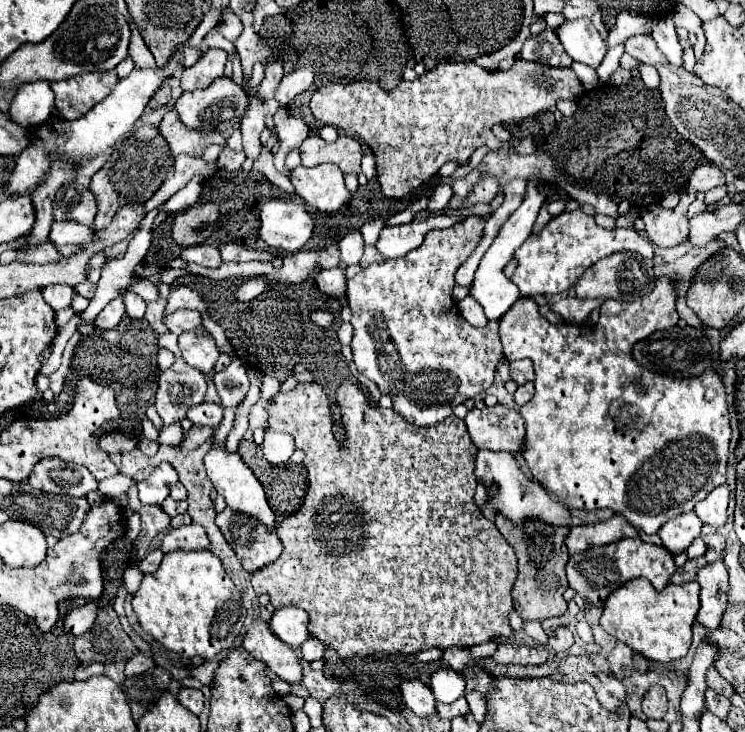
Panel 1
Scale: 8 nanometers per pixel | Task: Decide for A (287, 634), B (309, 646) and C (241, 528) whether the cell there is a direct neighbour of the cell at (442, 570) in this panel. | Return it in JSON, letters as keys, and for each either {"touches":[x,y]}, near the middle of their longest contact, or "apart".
{"A":{"touches":[303,610]},"B":{"touches":[319,639]},"C":{"touches":[276,558]}}

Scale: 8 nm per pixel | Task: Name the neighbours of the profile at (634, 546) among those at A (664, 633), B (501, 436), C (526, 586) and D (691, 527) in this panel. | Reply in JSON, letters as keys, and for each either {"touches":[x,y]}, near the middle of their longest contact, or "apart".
{"A":{"touches":[636,578]},"B":"apart","C":{"touches":[566,572]},"D":{"touches":[668,549]}}

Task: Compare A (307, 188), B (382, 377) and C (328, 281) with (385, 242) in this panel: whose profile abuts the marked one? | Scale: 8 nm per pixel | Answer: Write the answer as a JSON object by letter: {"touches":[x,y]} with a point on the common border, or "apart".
{"A":"apart","B":{"touches":[422,242]},"C":"apart"}

